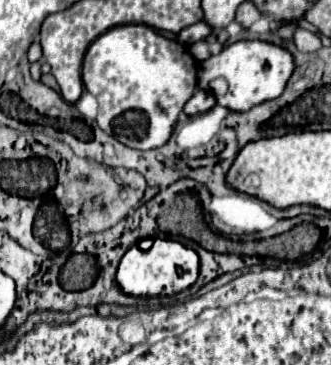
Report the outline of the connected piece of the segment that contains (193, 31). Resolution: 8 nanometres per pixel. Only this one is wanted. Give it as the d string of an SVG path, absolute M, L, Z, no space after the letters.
M199 21L199 23L193 23L193 25L185 27L185 29L181 29L181 31L177 33L177 41L183 43L185 47L189 47L189 45L193 45L193 43L209 37L211 31L213 31L211 25L207 25L205 21Z

